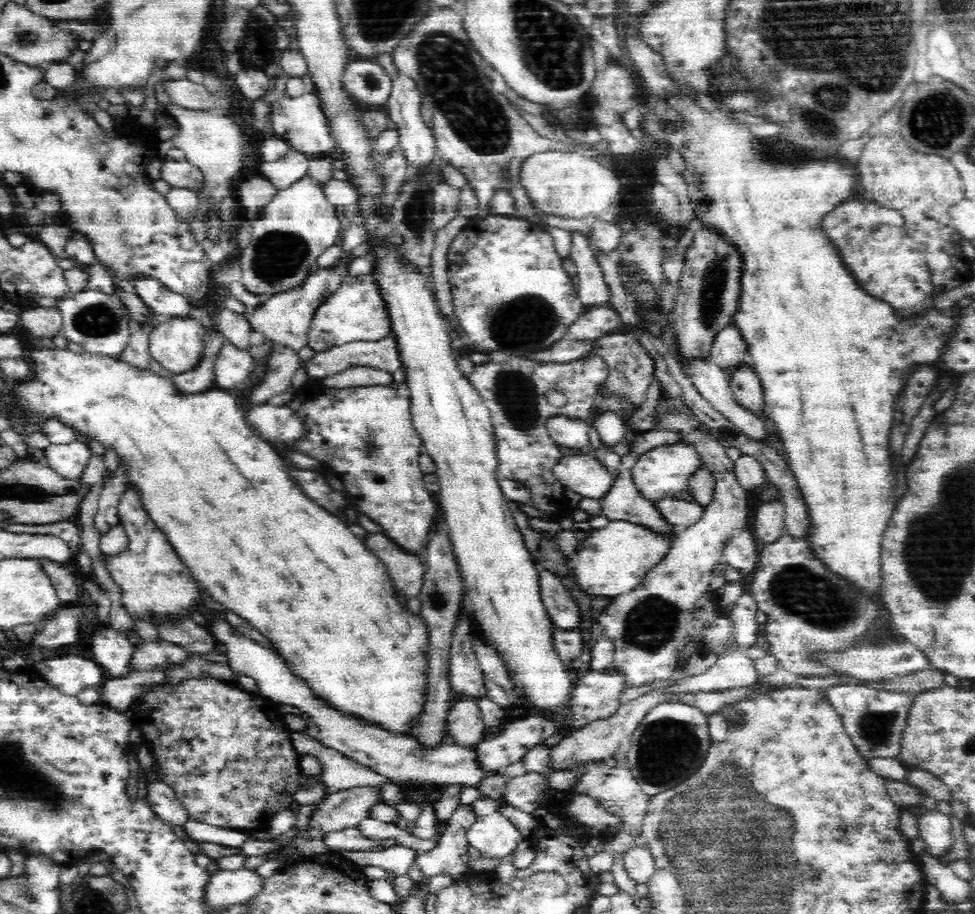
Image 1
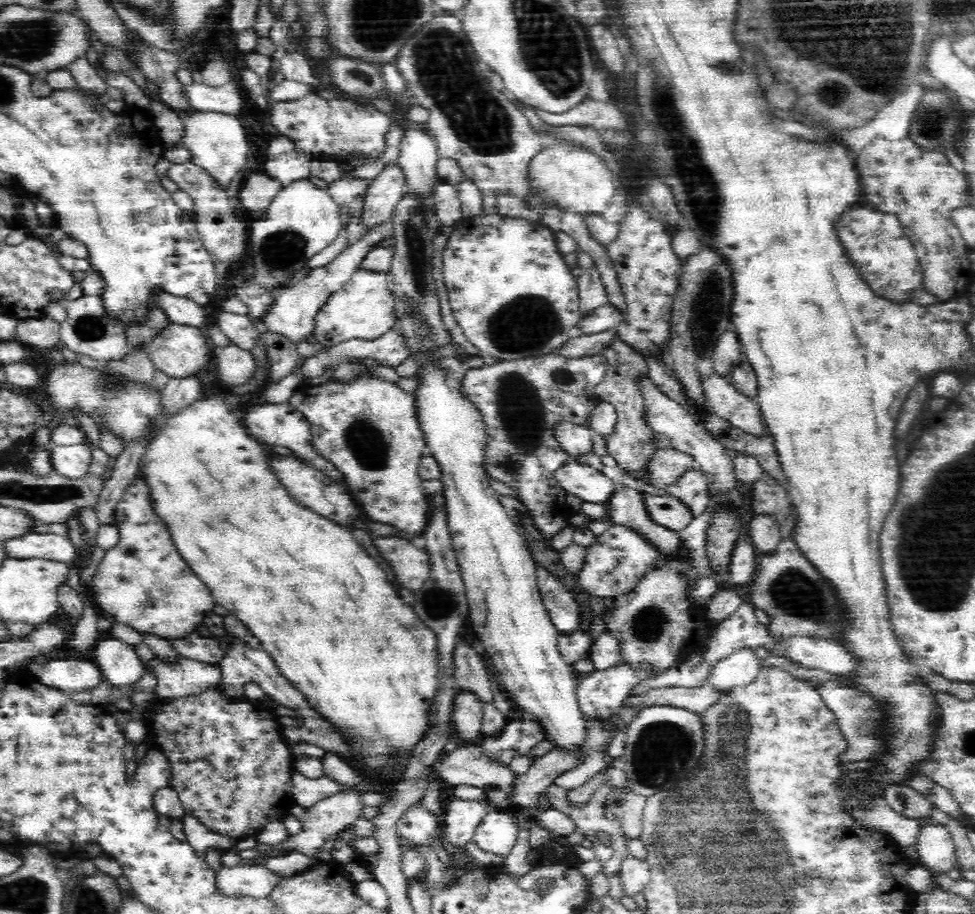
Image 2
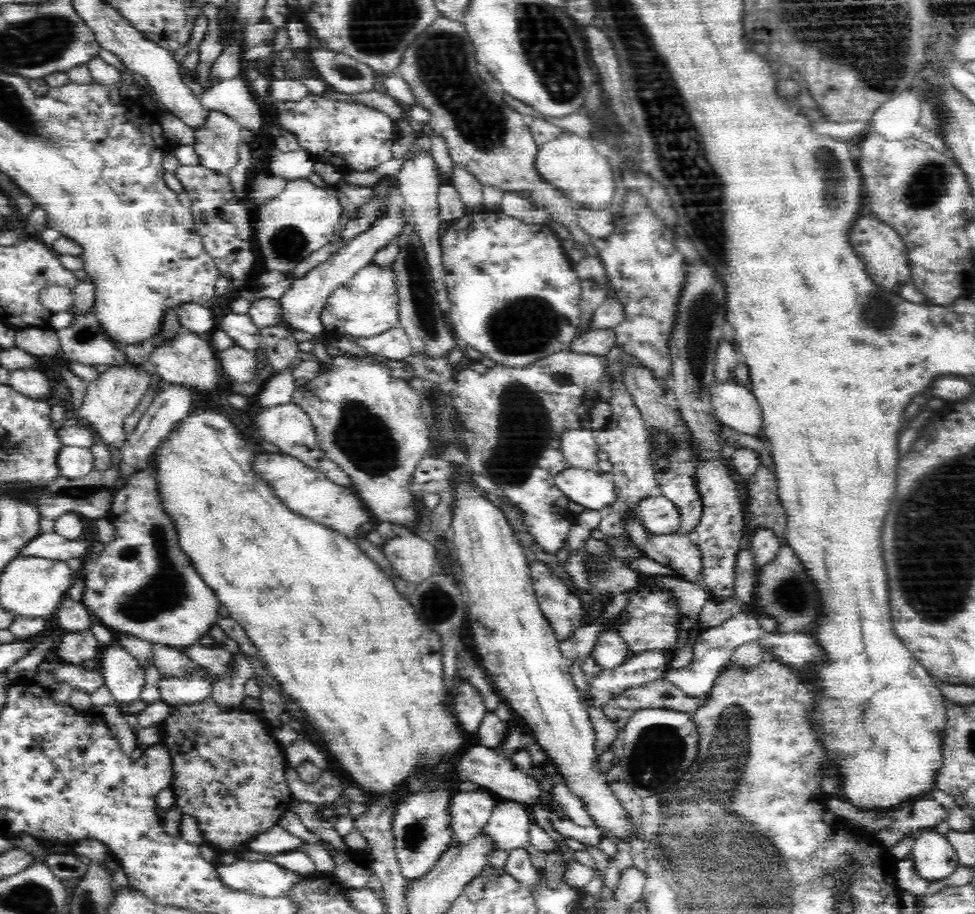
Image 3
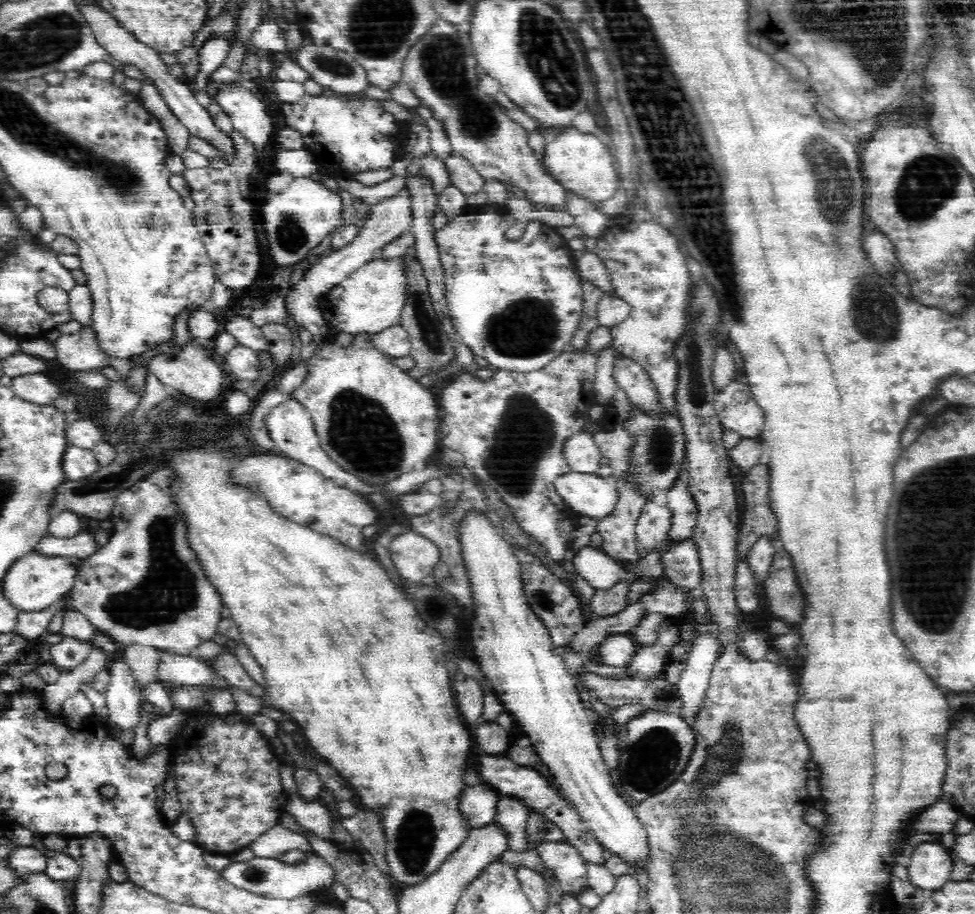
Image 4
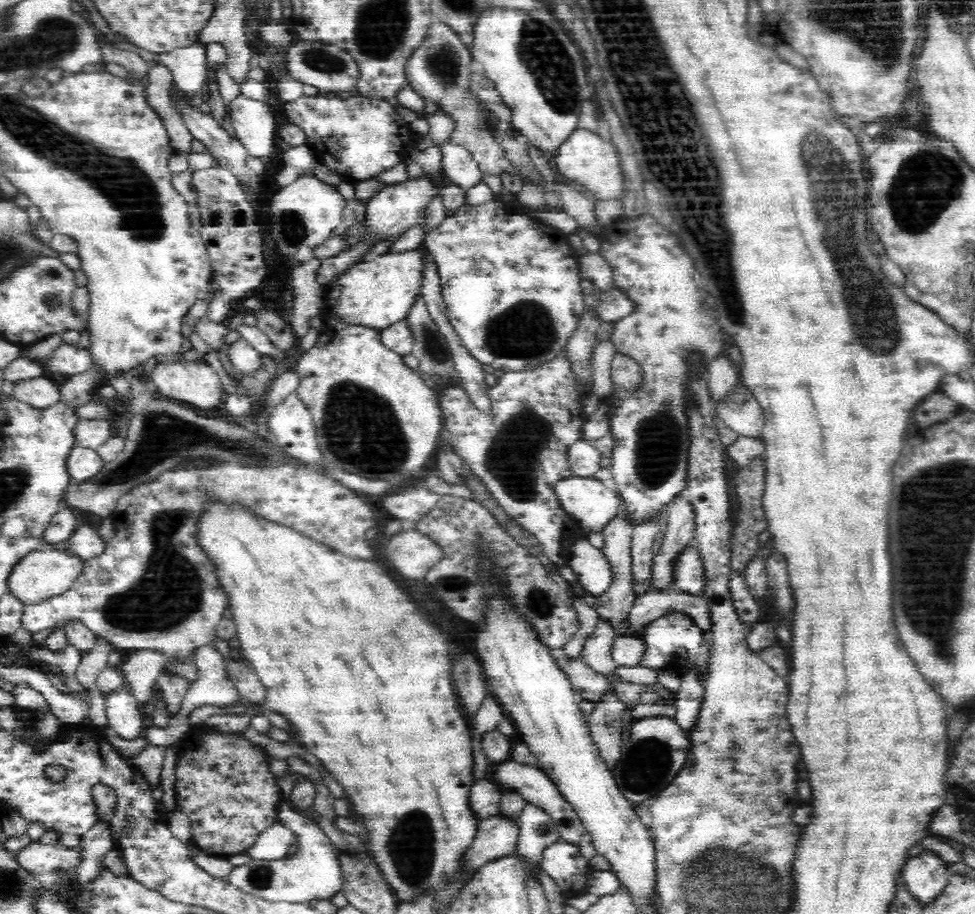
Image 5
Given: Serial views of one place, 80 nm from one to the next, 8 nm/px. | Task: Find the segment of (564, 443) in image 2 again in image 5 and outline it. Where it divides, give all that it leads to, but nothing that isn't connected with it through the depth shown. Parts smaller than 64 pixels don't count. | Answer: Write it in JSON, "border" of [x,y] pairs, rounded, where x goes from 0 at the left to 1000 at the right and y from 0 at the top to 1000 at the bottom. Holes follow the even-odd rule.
{"border":[[[599,478],[584,488],[582,498],[586,518],[589,521],[596,523],[610,522],[616,514],[617,496],[608,487],[608,482],[603,482]]]}

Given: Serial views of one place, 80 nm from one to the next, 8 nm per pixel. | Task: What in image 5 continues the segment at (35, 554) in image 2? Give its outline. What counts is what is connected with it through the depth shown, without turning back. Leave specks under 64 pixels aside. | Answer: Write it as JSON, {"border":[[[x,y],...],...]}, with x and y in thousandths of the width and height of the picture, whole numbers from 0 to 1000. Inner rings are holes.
{"border":[[[84,574],[78,580],[77,584],[74,584],[71,591],[66,591],[62,595],[53,595],[48,600],[70,602],[70,604],[88,613],[104,607],[108,603],[109,596],[111,595],[105,591],[96,578]]]}

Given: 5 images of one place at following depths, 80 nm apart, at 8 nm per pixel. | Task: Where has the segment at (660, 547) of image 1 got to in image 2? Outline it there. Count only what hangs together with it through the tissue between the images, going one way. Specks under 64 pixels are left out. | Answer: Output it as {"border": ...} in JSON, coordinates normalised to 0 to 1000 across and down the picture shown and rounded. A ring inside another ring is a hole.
{"border":[[[632,573],[611,586],[611,593],[600,601],[601,608],[592,629],[592,638],[605,651],[619,656],[627,656],[650,646],[666,623],[670,621],[669,617],[677,612],[677,603],[669,594],[651,584],[650,580]]]}

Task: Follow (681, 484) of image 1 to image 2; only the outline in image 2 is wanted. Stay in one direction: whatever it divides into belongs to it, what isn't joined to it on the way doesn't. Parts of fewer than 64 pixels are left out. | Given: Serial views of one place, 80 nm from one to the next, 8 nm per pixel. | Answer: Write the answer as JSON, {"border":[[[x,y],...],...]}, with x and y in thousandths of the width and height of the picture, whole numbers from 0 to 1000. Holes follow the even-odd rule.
{"border":[[[683,490],[683,492],[674,492],[665,508],[665,523],[661,528],[673,533],[673,535],[685,535],[688,530],[693,530],[697,523],[707,515],[711,514],[713,507],[712,500],[693,491]]]}

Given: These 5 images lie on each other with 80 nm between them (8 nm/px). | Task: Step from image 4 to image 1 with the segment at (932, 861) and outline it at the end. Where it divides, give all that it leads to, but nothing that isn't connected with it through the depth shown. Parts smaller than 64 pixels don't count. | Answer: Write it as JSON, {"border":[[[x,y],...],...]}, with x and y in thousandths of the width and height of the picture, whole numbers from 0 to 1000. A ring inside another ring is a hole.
{"border":[[[944,884],[939,888],[944,917],[949,921],[949,930],[964,941],[966,935],[972,935],[978,921],[976,912],[977,895],[964,887]]]}

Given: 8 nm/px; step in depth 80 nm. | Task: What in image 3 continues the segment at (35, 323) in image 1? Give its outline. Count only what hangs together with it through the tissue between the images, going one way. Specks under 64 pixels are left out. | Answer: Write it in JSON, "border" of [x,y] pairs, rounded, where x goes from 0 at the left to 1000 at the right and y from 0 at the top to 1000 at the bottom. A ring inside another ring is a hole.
{"border":[[[33,356],[17,361],[15,379],[38,391],[62,388],[63,385],[57,357],[37,359]]]}

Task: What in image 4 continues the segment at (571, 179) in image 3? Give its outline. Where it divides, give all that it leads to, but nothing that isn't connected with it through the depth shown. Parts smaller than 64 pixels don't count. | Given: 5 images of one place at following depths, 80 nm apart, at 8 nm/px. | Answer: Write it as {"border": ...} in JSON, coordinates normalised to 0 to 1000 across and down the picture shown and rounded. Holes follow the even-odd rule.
{"border":[[[585,139],[579,146],[574,146],[568,152],[560,155],[555,173],[557,187],[573,199],[582,209],[593,211],[611,223],[630,214],[636,204],[632,204],[634,193],[628,184],[630,171],[626,171],[608,147],[595,147],[595,143]]]}

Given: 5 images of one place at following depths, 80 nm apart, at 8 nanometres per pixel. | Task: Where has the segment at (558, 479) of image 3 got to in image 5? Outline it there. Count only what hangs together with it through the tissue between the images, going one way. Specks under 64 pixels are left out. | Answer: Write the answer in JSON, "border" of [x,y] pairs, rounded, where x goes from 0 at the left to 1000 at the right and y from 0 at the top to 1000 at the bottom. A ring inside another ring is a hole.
{"border":[[[588,521],[568,530],[568,535],[577,559],[602,584],[619,581],[639,553],[633,538],[610,522]]]}

